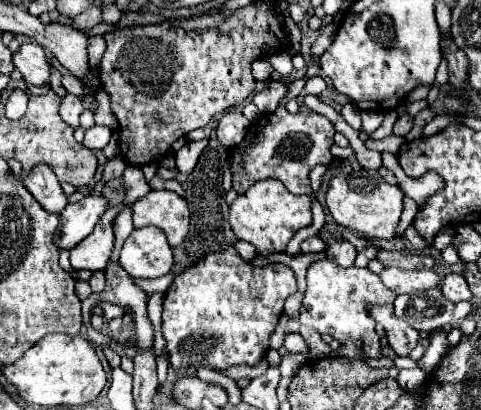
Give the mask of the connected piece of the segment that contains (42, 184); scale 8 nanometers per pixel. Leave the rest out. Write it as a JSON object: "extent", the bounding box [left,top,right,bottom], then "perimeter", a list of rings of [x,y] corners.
{"extent":[23,165,67,213],"perimeter":[[[37,165],[23,181],[31,195],[41,203],[49,213],[59,213],[67,205],[67,197],[59,185],[59,179],[49,165]]]}

